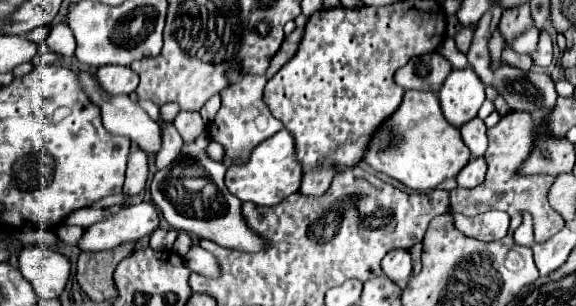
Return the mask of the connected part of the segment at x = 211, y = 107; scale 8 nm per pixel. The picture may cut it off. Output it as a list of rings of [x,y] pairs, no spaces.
[[[216,94],[201,108],[199,113],[205,124],[213,122],[220,106],[221,98],[219,94]]]

